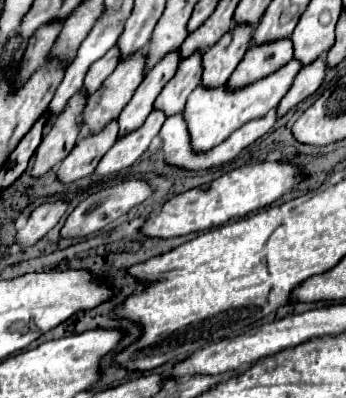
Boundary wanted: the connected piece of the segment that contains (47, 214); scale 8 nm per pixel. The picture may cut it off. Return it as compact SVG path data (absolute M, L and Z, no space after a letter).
M58 198L52 202L42 202L40 206L36 206L26 222L26 226L22 230L18 230L16 238L18 238L18 246L26 248L36 244L48 230L52 230L58 220L64 216L64 212L68 210L68 200L66 198Z

